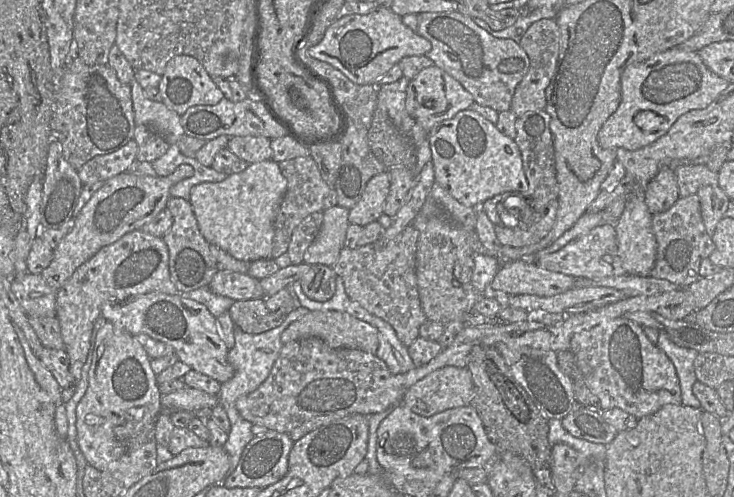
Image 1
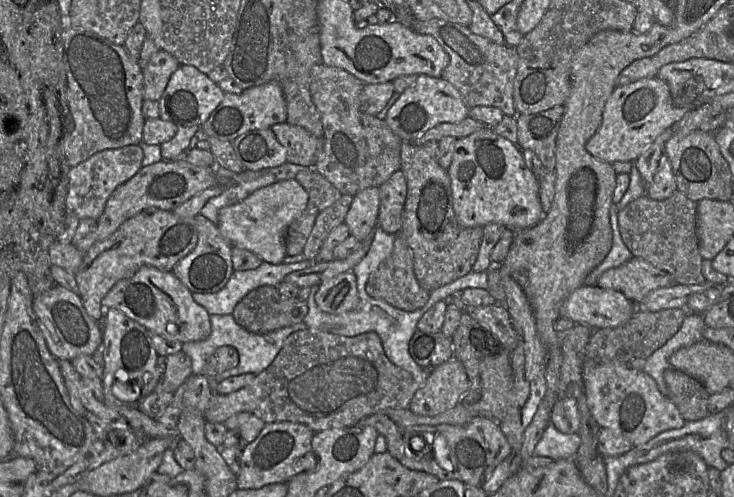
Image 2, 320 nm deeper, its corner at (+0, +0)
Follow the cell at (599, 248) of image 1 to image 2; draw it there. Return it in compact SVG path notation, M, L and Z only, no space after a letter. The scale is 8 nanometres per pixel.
M640 257L605 271L597 286L619 291L634 304L641 302L651 291L677 284L672 275L658 269Z

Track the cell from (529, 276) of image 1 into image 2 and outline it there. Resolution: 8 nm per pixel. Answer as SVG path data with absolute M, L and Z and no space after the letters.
M584 284L562 303L561 316L592 329L625 324L635 312L635 304L619 291Z

